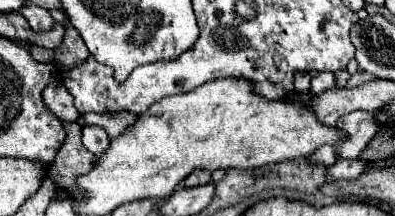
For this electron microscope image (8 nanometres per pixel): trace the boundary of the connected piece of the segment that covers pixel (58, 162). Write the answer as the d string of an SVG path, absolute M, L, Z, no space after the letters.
M63 123L63 127L67 137L47 175L61 188L75 189L76 177L91 171L97 157L83 147L79 123Z

